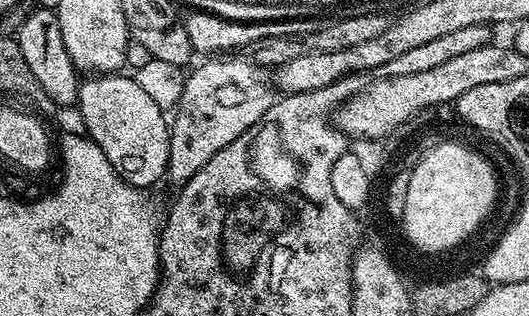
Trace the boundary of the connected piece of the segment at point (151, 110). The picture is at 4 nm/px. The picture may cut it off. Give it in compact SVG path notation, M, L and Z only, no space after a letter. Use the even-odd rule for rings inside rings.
M122 73L87 76L79 83L77 107L85 120L86 135L105 152L109 164L123 181L130 186L151 188L167 174L167 165L171 156L171 127L169 118L163 115L164 107L156 103L149 92L145 91L134 77L122 78Z

